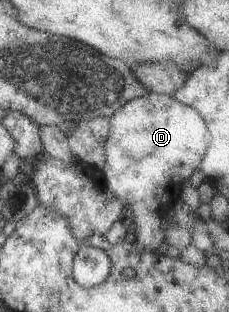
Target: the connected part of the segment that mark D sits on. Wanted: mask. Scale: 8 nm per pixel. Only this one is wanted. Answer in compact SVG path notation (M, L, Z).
M148 92L132 98L124 107L116 110L109 120L106 141L106 157L100 172L108 189L117 197L125 209L125 219L135 225L135 243L154 251L164 239L158 210L165 202L179 198L181 182L191 176L204 154L207 130L203 118L192 107L178 102L174 97Z

